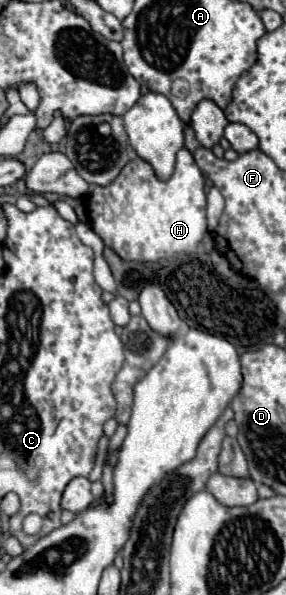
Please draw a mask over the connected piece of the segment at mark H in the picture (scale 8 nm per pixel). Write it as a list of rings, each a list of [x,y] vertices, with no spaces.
[[[186,148],[178,152],[176,170],[166,182],[156,178],[148,162],[134,158],[114,184],[106,188],[94,186],[92,194],[86,198],[86,212],[92,230],[122,260],[160,262],[194,254],[206,234],[204,176]]]

